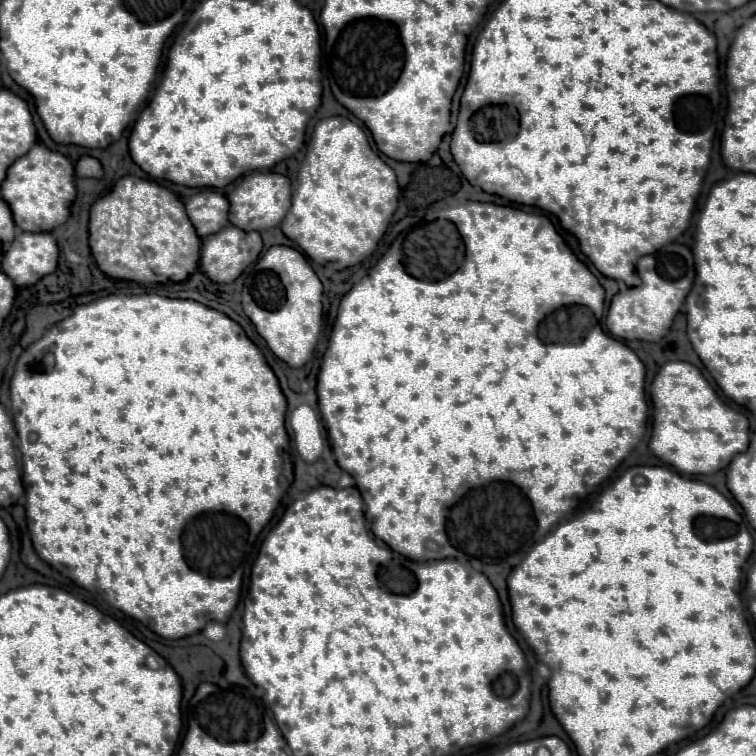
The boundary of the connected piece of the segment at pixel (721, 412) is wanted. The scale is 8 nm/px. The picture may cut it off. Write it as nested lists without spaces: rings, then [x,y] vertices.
[[[669,361],[665,363],[653,383],[651,383],[651,403],[653,403],[653,433],[649,441],[649,449],[667,465],[677,469],[685,475],[709,475],[715,471],[721,471],[729,465],[735,453],[741,453],[749,445],[749,423],[745,415],[737,413],[735,409],[727,407],[713,387],[703,379],[701,371],[685,361]]]

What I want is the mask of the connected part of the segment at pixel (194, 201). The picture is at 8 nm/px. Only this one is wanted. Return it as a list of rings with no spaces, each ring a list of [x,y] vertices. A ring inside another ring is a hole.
[[[203,189],[203,191],[195,193],[185,203],[185,211],[199,237],[207,237],[229,223],[227,221],[229,203],[227,203],[225,195],[211,191],[211,189]],[[221,215],[223,215],[223,223],[221,223]]]

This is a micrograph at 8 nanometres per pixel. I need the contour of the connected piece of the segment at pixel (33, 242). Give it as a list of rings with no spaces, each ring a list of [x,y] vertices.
[[[21,231],[11,243],[1,271],[17,285],[31,287],[43,275],[49,275],[57,267],[57,241],[49,233],[27,233]]]

